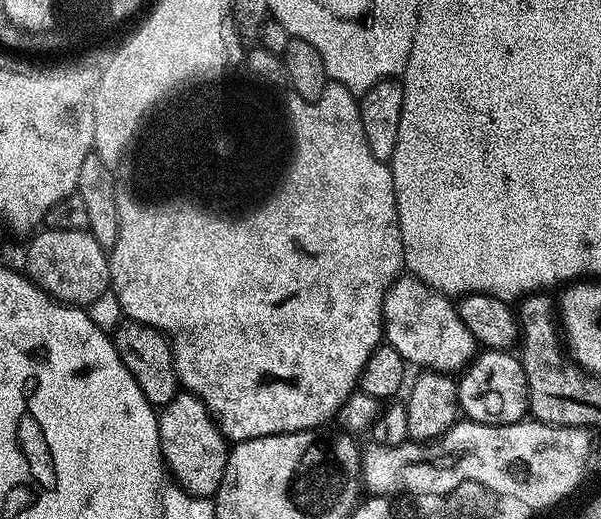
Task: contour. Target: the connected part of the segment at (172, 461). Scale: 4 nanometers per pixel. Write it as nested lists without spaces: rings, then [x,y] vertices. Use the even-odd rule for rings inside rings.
[[[176,393],[167,406],[158,411],[159,416],[159,447],[163,453],[163,465],[166,473],[173,477],[174,485],[187,494],[197,498],[214,499],[217,488],[221,484],[221,476],[225,476],[225,464],[229,453],[229,443],[211,418],[205,404],[195,394]]]

